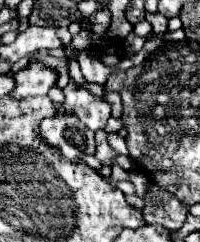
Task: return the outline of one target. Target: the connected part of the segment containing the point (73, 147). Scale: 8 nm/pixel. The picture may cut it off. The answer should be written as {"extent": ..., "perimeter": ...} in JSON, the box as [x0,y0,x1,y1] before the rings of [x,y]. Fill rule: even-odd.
{"extent":[40,115,96,161],"perimeter":[[[72,115],[44,119],[40,123],[40,137],[72,161],[92,157],[96,151],[94,133]]]}

